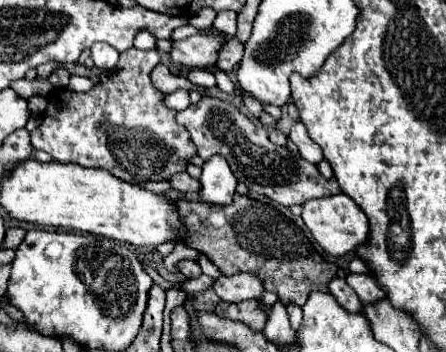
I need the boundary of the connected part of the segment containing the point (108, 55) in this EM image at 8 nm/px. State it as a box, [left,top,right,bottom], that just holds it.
[91,42,119,72]

